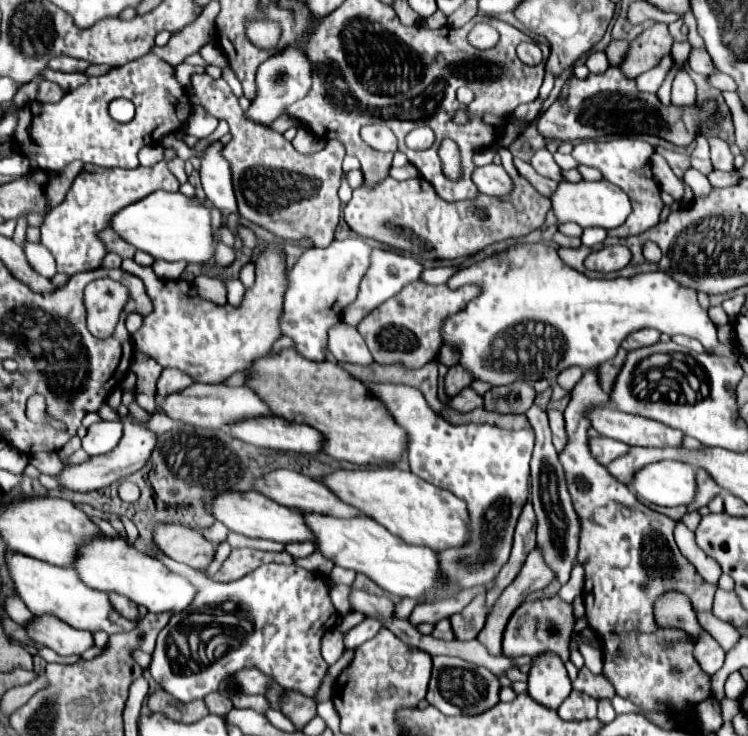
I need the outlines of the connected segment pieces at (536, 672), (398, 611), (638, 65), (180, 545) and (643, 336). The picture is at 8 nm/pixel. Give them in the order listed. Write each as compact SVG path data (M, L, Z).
M555 652L539 654L533 658L529 670L529 694L543 706L557 710L559 704L571 692L571 680L567 676L563 660L555 656Z
M403 598L401 602L397 602L397 606L395 606L395 616L397 618L409 618L409 614L413 612L413 608L417 606L417 604L421 604L423 600L411 600L411 598Z
M655 22L649 30L643 30L635 40L631 40L631 48L619 64L623 76L637 78L639 74L655 68L655 64L669 54L671 50L671 36L667 24Z
M161 524L155 528L155 542L163 552L177 560L185 562L195 570L205 570L215 558L215 544L207 542L201 532L179 524Z
M645 328L645 330L637 330L631 336L627 336L627 340L623 340L621 346L627 352L631 352L631 350L637 350L637 348L643 348L643 346L651 346L657 340L659 340L659 332L651 330L651 328Z

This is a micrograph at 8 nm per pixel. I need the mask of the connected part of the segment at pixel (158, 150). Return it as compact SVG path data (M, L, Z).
M153 144L142 148L138 154L139 163L144 167L151 167L164 158L165 149L160 144Z

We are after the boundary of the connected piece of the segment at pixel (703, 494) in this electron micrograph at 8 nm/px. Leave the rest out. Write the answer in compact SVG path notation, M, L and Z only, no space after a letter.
M697 470L695 478L697 478L697 494L695 494L695 500L687 506L687 512L693 512L693 510L707 506L711 498L721 494L721 486L715 484L715 480L705 470Z

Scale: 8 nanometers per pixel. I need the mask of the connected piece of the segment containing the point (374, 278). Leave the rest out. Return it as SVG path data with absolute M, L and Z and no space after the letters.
M375 248L371 252L371 264L369 270L365 272L363 280L361 280L361 288L359 288L359 296L355 298L355 302L351 302L347 306L347 310L343 312L343 320L351 326L357 326L361 322L361 318L371 312L373 308L377 308L379 304L383 304L385 300L389 300L391 296L395 296L397 292L401 292L401 288L413 280L417 280L423 272L423 266L411 258L411 256L403 256L403 254L395 254L389 250L379 250Z

